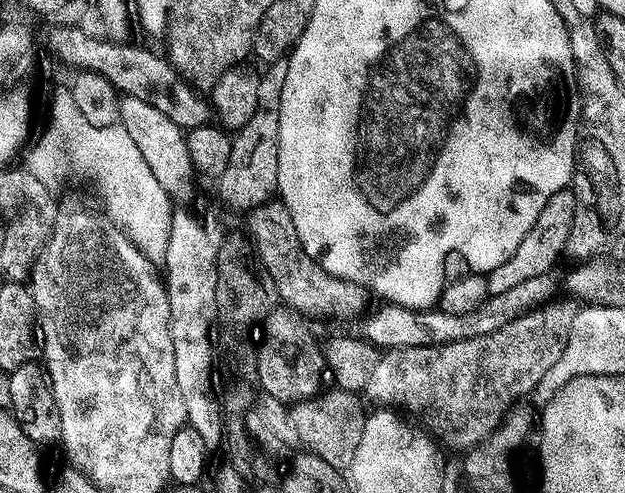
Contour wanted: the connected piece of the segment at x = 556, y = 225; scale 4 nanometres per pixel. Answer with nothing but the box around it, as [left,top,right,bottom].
[488,187,575,294]

